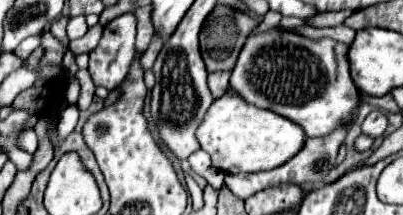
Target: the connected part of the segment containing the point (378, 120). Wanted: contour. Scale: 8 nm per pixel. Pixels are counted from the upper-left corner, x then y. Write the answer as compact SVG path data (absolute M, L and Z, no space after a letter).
M379 109L371 111L371 113L367 115L367 119L361 123L361 131L363 131L365 135L373 137L373 139L381 137L381 135L385 133L385 129L387 129L387 117L385 117L385 113L379 111Z

